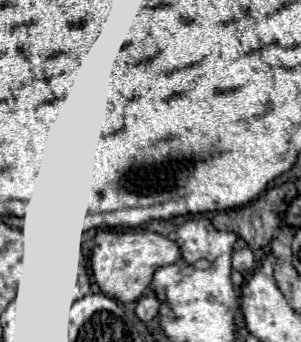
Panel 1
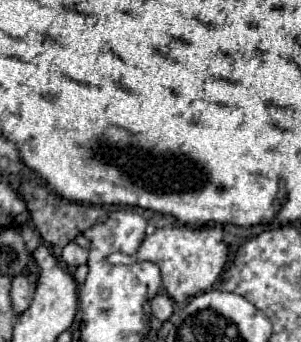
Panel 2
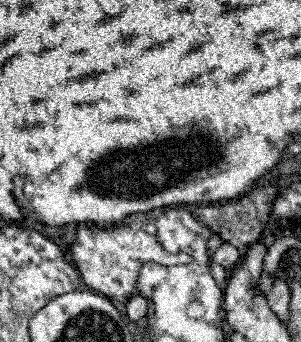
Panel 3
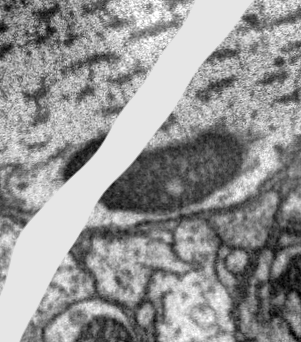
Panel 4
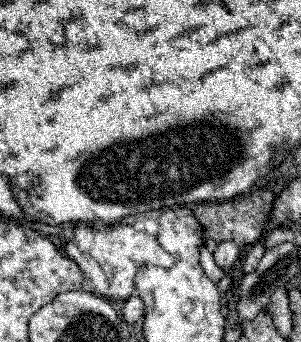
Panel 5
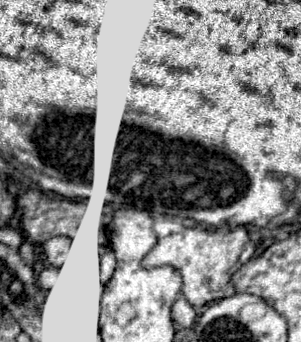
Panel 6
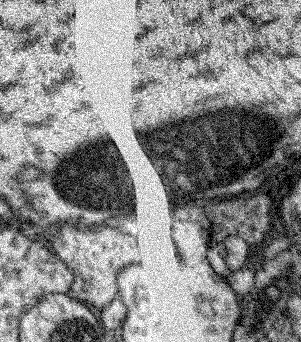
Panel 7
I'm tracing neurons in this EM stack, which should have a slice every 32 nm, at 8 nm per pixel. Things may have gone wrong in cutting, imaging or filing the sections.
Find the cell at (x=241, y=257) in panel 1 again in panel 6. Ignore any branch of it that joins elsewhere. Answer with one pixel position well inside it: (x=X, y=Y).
(x=56, y=248)

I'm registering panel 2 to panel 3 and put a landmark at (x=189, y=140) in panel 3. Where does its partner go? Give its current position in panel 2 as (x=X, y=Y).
(x=111, y=140)

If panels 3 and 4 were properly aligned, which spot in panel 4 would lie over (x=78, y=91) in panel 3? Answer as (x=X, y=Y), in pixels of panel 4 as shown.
(x=66, y=84)

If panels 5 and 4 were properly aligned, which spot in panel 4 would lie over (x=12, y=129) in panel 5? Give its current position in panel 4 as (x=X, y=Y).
(x=7, y=126)

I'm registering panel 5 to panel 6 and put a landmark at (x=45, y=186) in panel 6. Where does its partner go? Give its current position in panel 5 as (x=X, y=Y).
(x=245, y=188)

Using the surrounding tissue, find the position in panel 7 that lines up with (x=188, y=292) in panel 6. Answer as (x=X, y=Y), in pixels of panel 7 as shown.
(x=110, y=292)

